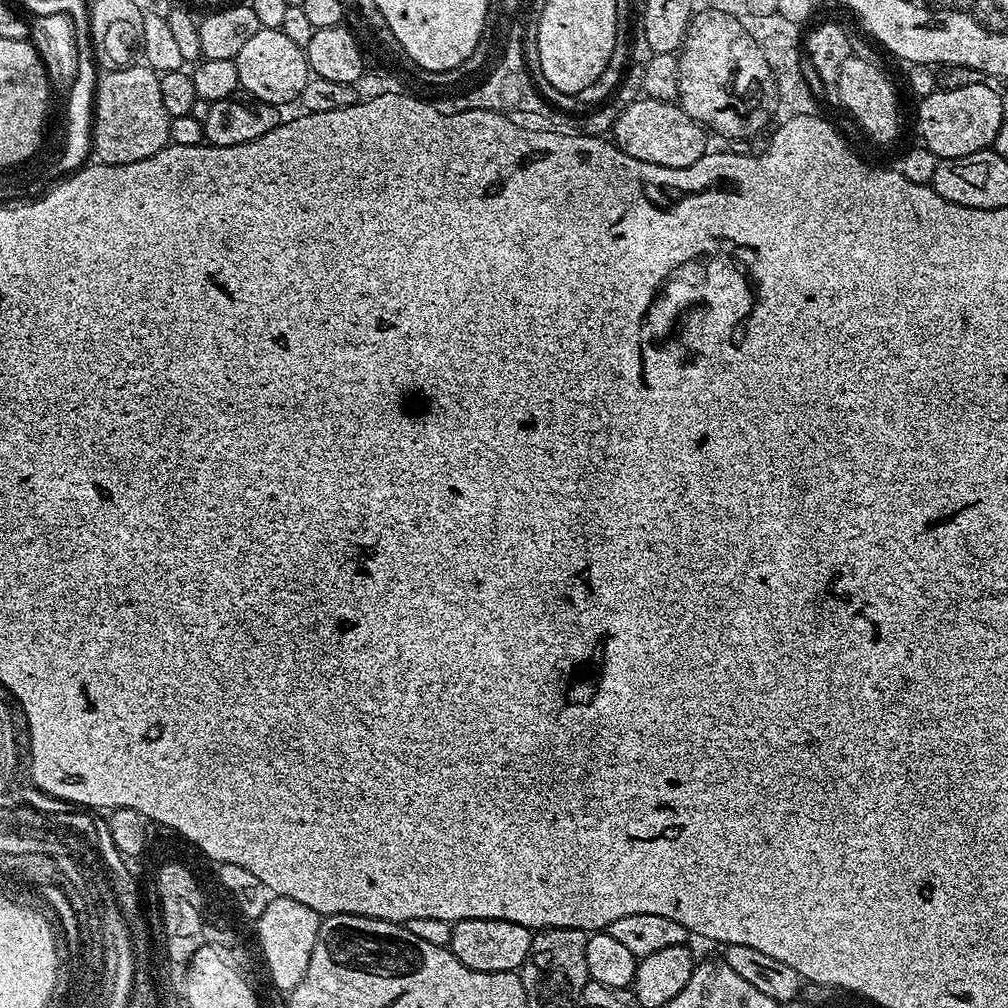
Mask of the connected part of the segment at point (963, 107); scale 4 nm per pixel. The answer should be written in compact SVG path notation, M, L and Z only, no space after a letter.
M991 83L962 86L962 90L937 90L923 97L916 112L916 128L924 139L921 140L923 147L930 149L941 160L962 158L966 154L991 149L998 126L1006 122L999 91L992 87Z

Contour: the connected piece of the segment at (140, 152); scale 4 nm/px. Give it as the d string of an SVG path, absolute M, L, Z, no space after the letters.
M133 63L131 68L114 68L105 71L99 77L96 86L96 95L94 97L94 156L101 164L129 164L130 162L142 162L142 158L150 158L154 154L158 154L158 150L167 148L171 134L171 122L173 117L168 115L166 110L166 102L162 102L162 86L160 85L160 77L153 72L151 68L145 66L143 63Z

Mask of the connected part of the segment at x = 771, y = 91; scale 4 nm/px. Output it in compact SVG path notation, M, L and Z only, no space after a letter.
M708 8L693 15L678 53L680 62L680 94L678 103L682 111L690 114L709 133L717 132L728 140L747 141L755 132L763 132L772 124L776 108L775 75L758 43L754 42L739 15L731 16L724 8Z

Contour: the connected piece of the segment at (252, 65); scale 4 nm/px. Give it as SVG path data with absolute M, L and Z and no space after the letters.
M260 27L254 34L254 38L248 39L248 41L243 44L242 50L238 50L235 62L238 66L238 78L240 79L241 89L267 104L283 106L290 102L291 99L300 98L302 90L310 78L308 58L305 49L292 42L290 38L278 28Z

